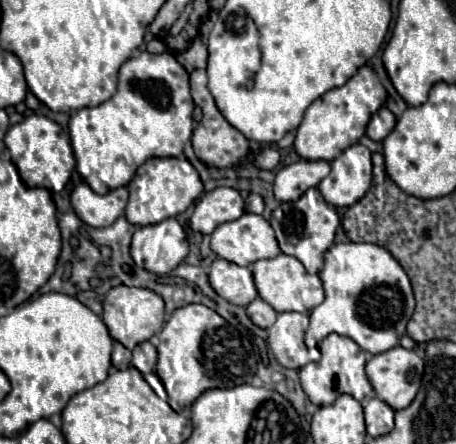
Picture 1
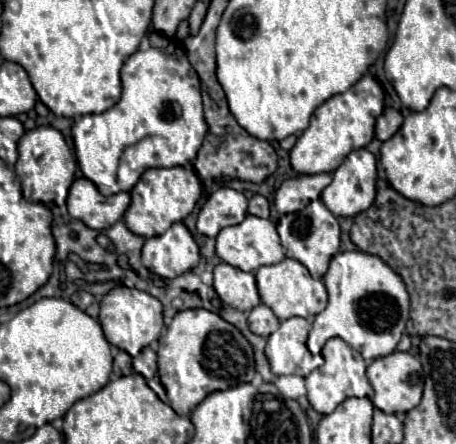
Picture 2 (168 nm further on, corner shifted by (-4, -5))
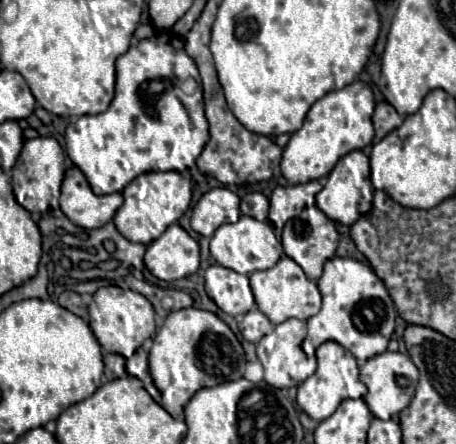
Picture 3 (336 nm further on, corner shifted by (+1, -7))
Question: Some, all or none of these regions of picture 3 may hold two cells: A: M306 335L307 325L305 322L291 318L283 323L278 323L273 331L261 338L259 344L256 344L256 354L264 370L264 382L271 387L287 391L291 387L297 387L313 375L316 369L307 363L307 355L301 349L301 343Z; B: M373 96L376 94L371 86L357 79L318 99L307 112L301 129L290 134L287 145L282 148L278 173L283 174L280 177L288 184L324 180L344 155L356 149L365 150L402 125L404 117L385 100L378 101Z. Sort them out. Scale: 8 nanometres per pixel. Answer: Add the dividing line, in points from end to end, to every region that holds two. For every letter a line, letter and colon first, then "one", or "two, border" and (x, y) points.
A: one
B: two, border (377, 100), (371, 116), (373, 138), (375, 140)

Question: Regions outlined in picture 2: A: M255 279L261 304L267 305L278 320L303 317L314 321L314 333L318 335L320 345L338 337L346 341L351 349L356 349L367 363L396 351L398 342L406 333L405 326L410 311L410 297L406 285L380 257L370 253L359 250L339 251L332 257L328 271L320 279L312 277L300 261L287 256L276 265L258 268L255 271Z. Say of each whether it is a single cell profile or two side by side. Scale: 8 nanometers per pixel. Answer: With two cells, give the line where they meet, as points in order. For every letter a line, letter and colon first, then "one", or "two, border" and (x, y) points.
A: two, border (323, 278), (322, 281), (327, 292), (327, 305), (311, 320)

